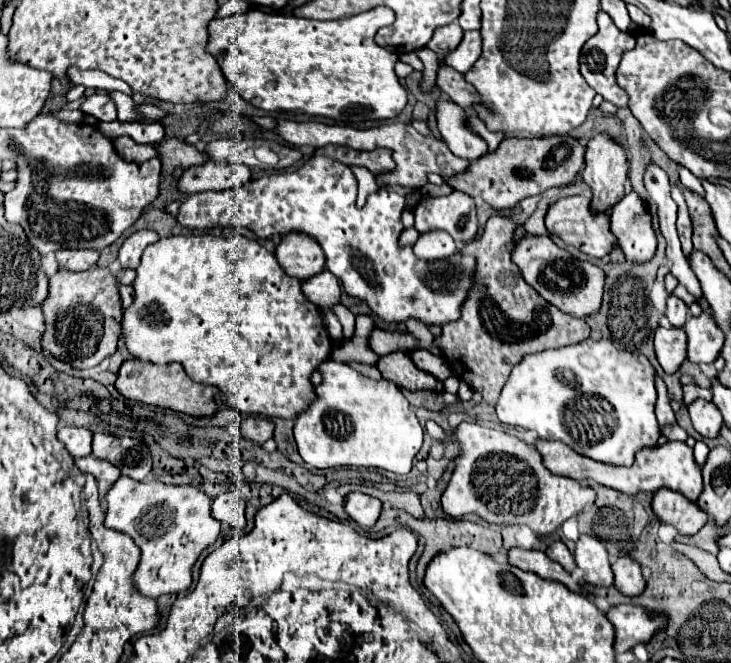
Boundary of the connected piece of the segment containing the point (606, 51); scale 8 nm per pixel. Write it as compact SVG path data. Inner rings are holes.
M600 11L600 13L598 13L598 33L584 43L582 53L580 53L580 73L582 73L582 77L586 79L586 83L588 83L596 93L600 93L600 95L604 97L604 101L614 103L618 109L628 107L628 95L626 95L626 91L624 91L622 87L618 87L618 83L616 83L616 69L618 69L618 63L620 63L622 55L624 55L626 51L632 51L634 43L636 43L636 39L634 39L630 33L620 31L620 29L614 25L612 17L610 17L608 13Z

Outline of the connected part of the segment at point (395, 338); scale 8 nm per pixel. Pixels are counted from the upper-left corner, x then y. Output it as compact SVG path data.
M398 329L386 331L386 335L378 335L378 331L372 331L370 335L370 347L378 351L378 355L388 355L396 349L414 349L418 345L418 339L412 333L400 333Z

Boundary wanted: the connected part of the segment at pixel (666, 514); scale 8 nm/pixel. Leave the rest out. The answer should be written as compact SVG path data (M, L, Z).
M666 489L654 493L652 511L660 519L660 523L676 527L680 535L696 535L708 519L696 503L692 503L684 495L678 495L678 491Z

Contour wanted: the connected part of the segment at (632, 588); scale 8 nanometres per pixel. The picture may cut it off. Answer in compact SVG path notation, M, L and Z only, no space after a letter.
M620 557L612 565L612 573L614 573L614 585L622 595L640 595L646 589L640 565L630 557Z

